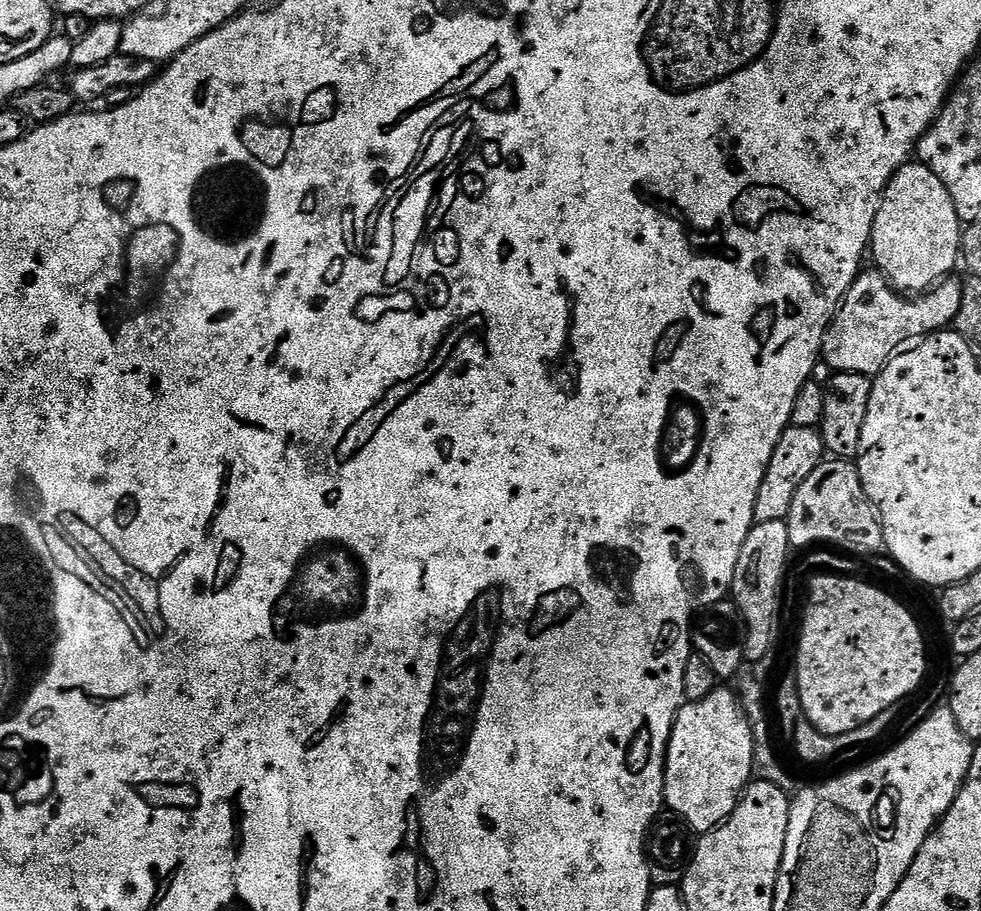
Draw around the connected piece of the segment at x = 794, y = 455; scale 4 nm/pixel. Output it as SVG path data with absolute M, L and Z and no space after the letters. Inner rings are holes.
M789 426L782 438L778 438L778 446L774 446L774 454L770 454L770 466L766 466L762 486L758 486L758 500L754 502L756 523L787 521L790 502L794 502L798 486L802 486L802 482L806 482L806 478L810 478L810 474L814 474L816 467L825 459L826 449L819 428Z

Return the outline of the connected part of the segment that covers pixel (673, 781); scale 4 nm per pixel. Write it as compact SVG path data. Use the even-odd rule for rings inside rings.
M717 686L713 692L706 694L702 702L685 702L680 705L680 712L670 734L668 757L664 763L664 803L676 811L675 815L683 820L693 833L703 834L717 828L727 820L728 815L736 809L744 789L754 776L752 755L754 742L748 725L748 717L737 700L731 687Z

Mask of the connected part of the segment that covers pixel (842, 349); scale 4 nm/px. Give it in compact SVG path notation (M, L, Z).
M879 270L871 271L861 271L857 276L850 286L850 290L841 300L840 309L837 310L832 325L824 335L822 360L823 363L829 364L832 372L857 372L863 376L875 378L888 365L888 361L909 342L919 341L925 336L931 336L933 332L947 329L955 321L958 306L962 306L964 285L959 279L956 281L956 278L945 278L935 288L917 295L915 298L909 298L907 295L897 292Z

